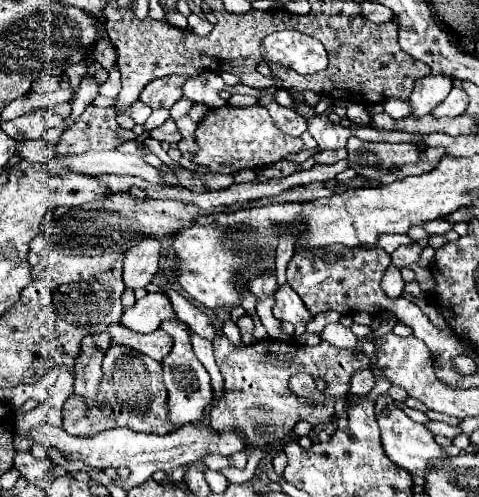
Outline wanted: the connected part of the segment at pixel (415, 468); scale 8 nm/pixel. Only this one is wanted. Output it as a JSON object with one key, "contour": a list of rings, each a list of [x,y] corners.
{"contour":[[[392,402],[392,418],[378,418],[378,426],[380,426],[380,440],[382,440],[382,446],[384,446],[386,456],[394,464],[398,464],[400,468],[408,470],[410,474],[424,476],[426,466],[428,466],[428,460],[432,460],[436,456],[438,458],[444,458],[446,456],[446,452],[434,442],[432,432],[424,424],[418,424],[418,422],[410,420],[394,402]]]}

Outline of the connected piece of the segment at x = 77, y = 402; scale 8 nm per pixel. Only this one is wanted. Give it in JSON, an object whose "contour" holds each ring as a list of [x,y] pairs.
{"contour":[[[112,344],[108,348],[108,354],[104,358],[104,380],[100,386],[100,394],[96,398],[96,404],[92,408],[86,408],[86,404],[78,398],[78,396],[70,396],[68,402],[62,408],[62,416],[64,416],[64,430],[68,434],[76,434],[76,436],[92,436],[96,432],[102,430],[112,430],[118,426],[126,426],[134,432],[150,432],[150,434],[168,434],[172,430],[176,430],[168,420],[166,420],[166,390],[164,390],[164,382],[162,382],[162,374],[160,374],[160,362],[144,356],[144,354],[136,354],[136,350],[128,348],[128,346],[116,346]]]}

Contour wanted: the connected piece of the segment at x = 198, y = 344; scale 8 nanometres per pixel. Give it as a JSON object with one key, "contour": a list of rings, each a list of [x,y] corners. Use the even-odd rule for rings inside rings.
{"contour":[[[192,332],[192,348],[194,348],[196,358],[204,364],[204,368],[208,370],[208,374],[210,374],[210,378],[212,378],[214,398],[212,398],[212,402],[210,402],[210,406],[208,406],[208,410],[210,410],[210,408],[222,398],[222,376],[220,376],[220,370],[218,370],[218,366],[216,366],[216,362],[214,362],[212,342],[210,342],[210,340],[204,340],[204,338],[200,338],[198,334]]]}

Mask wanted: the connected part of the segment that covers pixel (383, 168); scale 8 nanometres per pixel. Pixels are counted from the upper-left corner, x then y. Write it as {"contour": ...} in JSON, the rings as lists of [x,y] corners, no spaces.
{"contour":[[[352,136],[346,144],[350,168],[364,178],[376,178],[388,174],[392,164],[416,164],[422,150],[416,144],[374,144]]]}

